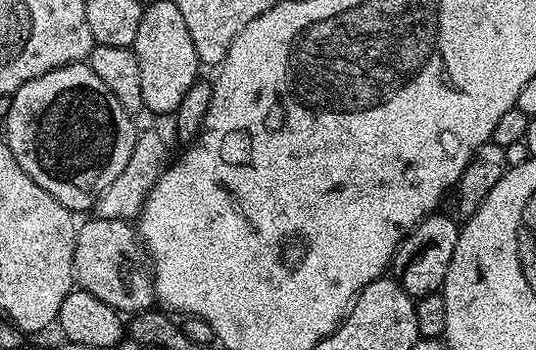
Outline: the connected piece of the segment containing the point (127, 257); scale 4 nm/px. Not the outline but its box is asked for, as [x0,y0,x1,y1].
[75,216,156,315]

